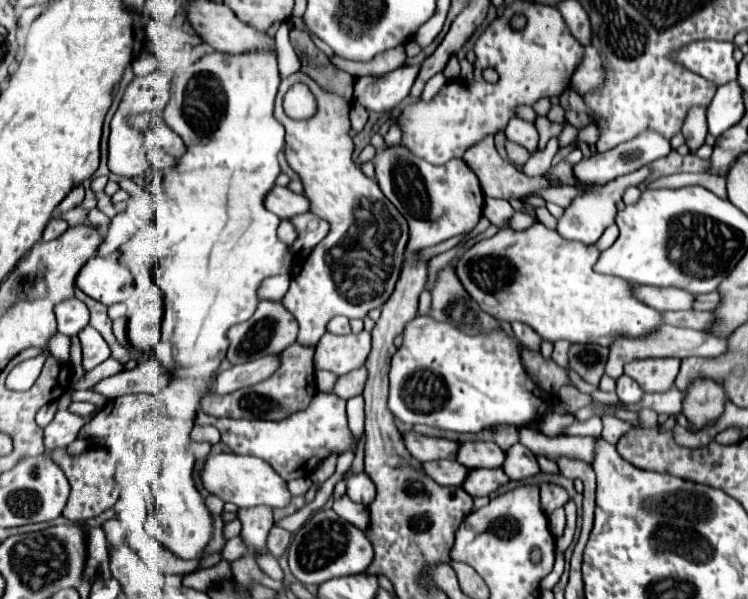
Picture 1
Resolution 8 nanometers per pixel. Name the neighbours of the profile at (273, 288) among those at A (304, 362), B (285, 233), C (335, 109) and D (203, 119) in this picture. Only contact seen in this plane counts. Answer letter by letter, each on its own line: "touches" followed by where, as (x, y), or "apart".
A: apart
B: apart
C: touches (287, 288)
D: touches (264, 279)

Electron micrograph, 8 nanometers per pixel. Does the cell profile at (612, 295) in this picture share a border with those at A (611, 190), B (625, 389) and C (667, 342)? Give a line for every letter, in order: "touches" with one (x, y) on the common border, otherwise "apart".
A: touches (573, 239)
B: apart
C: touches (635, 337)

